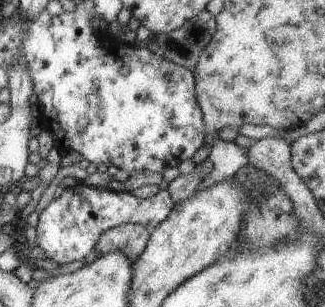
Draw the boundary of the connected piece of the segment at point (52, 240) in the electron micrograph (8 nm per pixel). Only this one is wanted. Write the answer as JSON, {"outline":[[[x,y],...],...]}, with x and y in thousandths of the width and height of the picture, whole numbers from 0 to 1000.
{"outline":[[[240,593],[197,616],[182,645],[163,645],[163,655],[120,694],[108,743],[114,752],[108,805],[138,827],[138,844],[178,863],[262,847],[286,821],[317,756],[385,730],[434,730],[477,746],[514,713],[535,664],[514,619],[495,619],[449,648],[428,648],[400,625],[363,625],[329,609],[311,616]]]}

